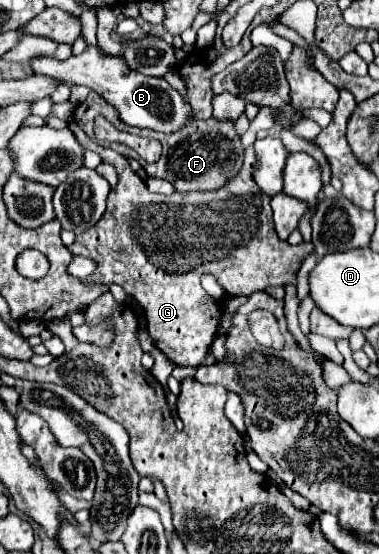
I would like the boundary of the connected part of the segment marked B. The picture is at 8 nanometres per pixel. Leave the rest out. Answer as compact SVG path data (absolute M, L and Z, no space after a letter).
M87 46L83 54L71 56L67 60L55 60L53 56L35 56L35 60L31 60L31 70L35 74L61 78L69 86L83 85L95 90L117 108L119 118L129 126L173 132L183 128L185 120L191 116L191 106L181 100L181 94L165 78L153 78L131 70L123 56L105 56L97 46Z

